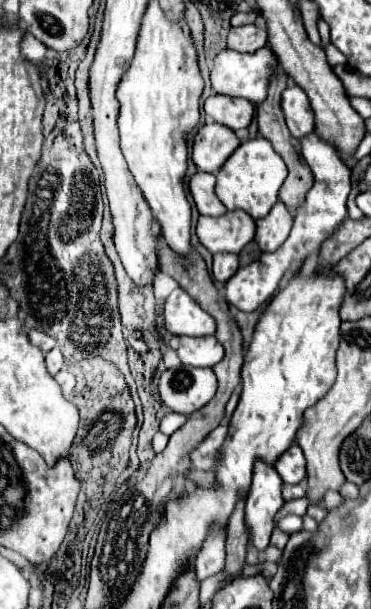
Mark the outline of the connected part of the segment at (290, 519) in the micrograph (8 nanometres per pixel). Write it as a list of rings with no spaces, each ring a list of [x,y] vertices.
[[[288,514],[284,516],[282,520],[278,520],[278,528],[286,534],[292,534],[292,532],[298,532],[302,530],[302,518],[296,516],[296,514]]]

